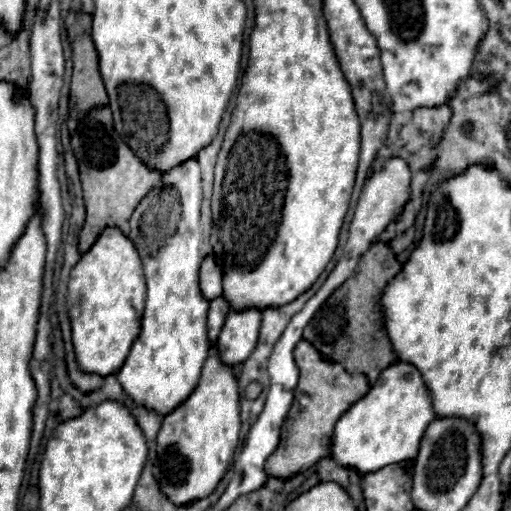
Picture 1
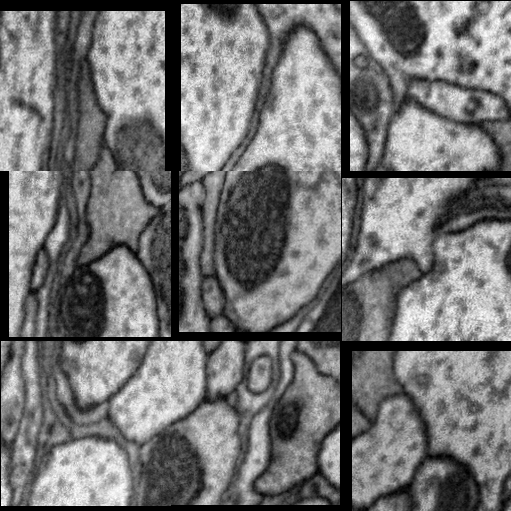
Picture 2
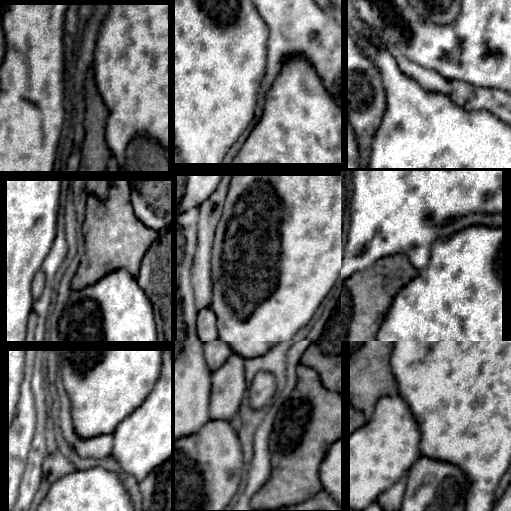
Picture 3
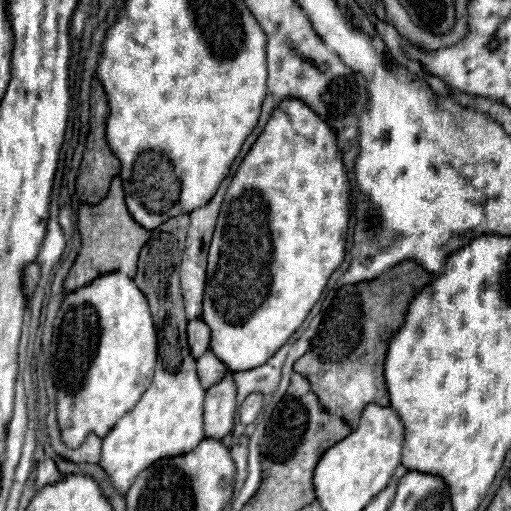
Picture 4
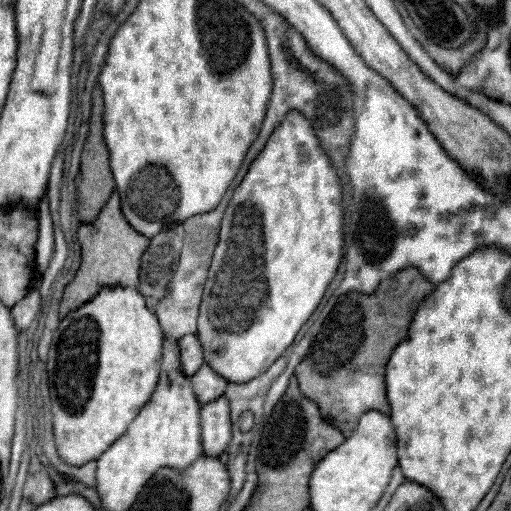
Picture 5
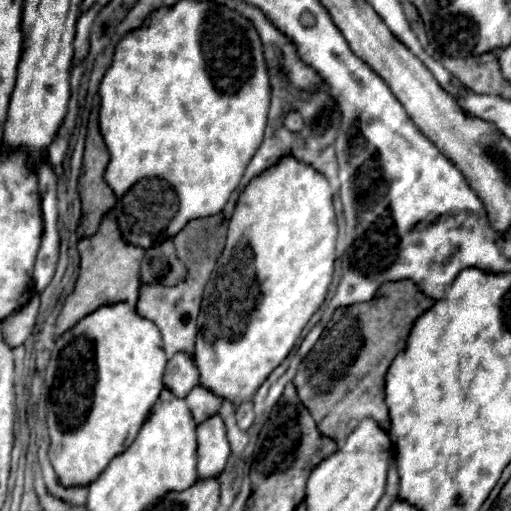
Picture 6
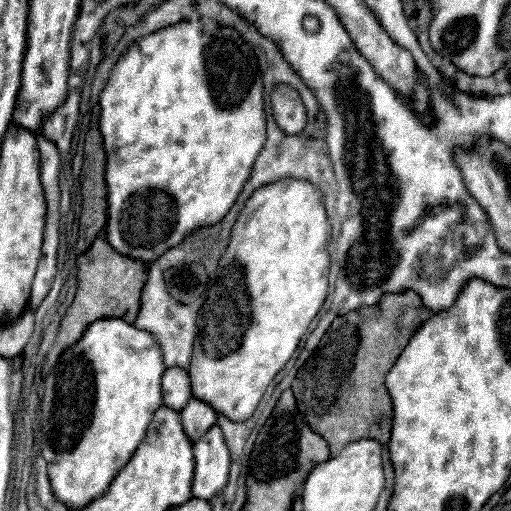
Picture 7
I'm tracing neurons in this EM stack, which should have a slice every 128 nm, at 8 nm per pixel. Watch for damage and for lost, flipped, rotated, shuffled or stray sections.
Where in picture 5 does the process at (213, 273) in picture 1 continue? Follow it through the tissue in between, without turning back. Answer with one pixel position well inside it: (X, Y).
(192, 356)

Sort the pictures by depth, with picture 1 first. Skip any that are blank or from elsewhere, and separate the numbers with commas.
1, 2, 3, 4, 5, 6, 7

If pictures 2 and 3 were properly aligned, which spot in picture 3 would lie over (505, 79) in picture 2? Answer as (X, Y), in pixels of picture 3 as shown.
(503, 75)

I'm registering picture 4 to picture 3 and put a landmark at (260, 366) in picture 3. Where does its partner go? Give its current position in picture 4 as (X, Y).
(256, 368)

